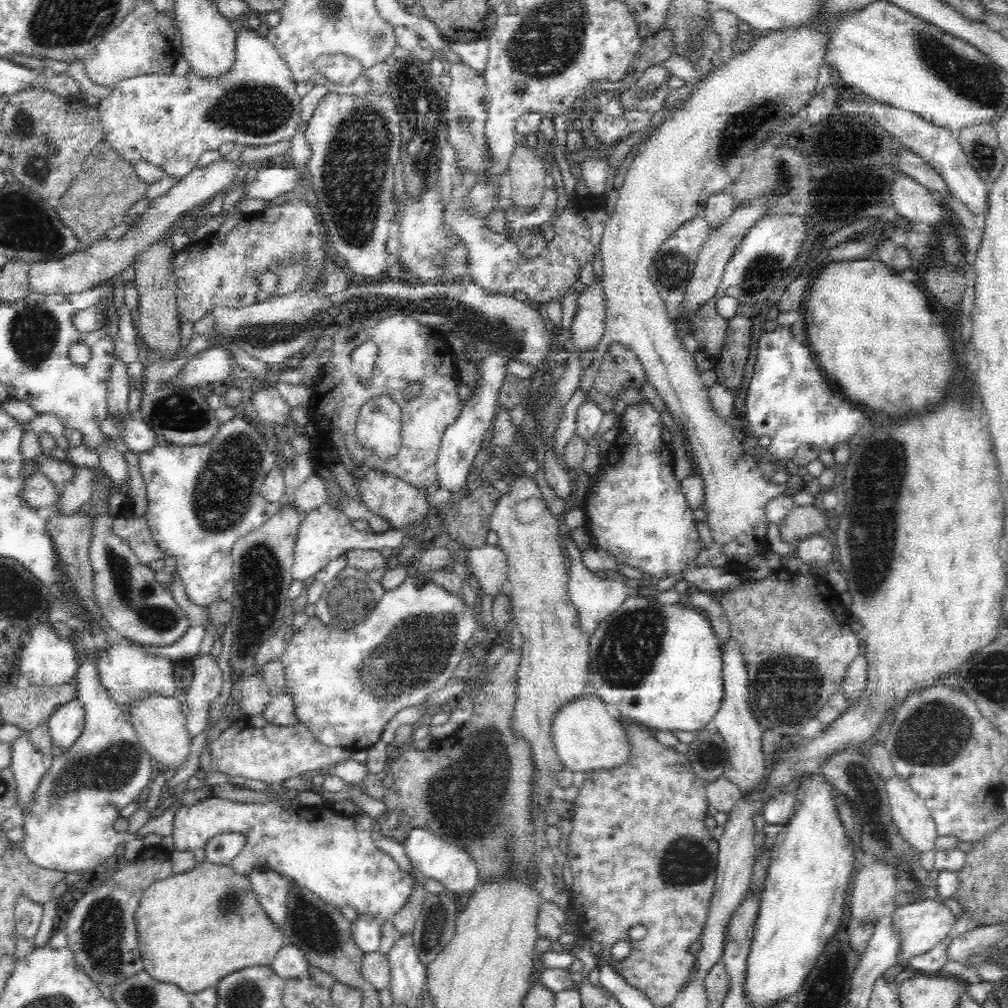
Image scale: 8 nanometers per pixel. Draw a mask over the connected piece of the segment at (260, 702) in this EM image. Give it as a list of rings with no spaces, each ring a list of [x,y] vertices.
[[[254,674],[250,678],[244,678],[236,690],[242,712],[246,716],[258,716],[262,714],[262,710],[270,704],[270,690],[268,684],[264,682],[264,678],[260,674]]]

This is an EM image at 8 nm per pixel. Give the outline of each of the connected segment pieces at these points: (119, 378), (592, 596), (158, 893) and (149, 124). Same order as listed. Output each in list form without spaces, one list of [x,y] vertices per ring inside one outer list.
[[[114,360],[110,366],[110,382],[108,382],[108,414],[116,418],[124,418],[128,412],[128,392],[132,390],[134,380],[128,376],[128,364]]]
[[[564,538],[564,548],[568,550],[568,562],[570,562],[568,564],[568,568],[570,568],[570,572],[568,572],[568,576],[570,576],[570,580],[568,580],[568,594],[570,594],[572,604],[578,608],[578,626],[580,626],[580,630],[588,638],[592,638],[596,634],[598,626],[604,624],[604,620],[608,620],[624,604],[626,598],[630,598],[628,592],[626,592],[628,588],[626,588],[626,582],[622,582],[624,578],[620,574],[618,576],[606,576],[606,580],[600,580],[598,576],[594,576],[594,572],[590,572],[584,566],[582,554],[566,538]]]
[[[200,862],[184,874],[174,874],[166,880],[152,884],[136,910],[136,930],[140,938],[140,956],[144,972],[160,984],[172,984],[186,994],[198,994],[206,988],[216,988],[226,976],[244,968],[272,968],[274,958],[284,948],[284,930],[278,928],[264,912],[258,894],[254,892],[248,876],[240,876],[232,866]]]
[[[238,26],[238,46],[236,46],[236,64],[234,68],[222,76],[204,80],[196,74],[188,74],[186,78],[178,76],[134,76],[116,82],[110,90],[110,96],[96,102],[100,112],[100,124],[104,128],[104,142],[118,154],[120,160],[128,164],[136,164],[146,160],[156,168],[164,170],[166,176],[174,176],[182,180],[190,172],[196,170],[198,160],[212,150],[220,150],[222,144],[234,142],[240,146],[256,148],[256,146],[270,146],[290,142],[300,128],[302,122],[302,106],[298,96],[298,84],[286,62],[280,58],[276,48],[264,38],[264,32],[254,32],[248,26]]]

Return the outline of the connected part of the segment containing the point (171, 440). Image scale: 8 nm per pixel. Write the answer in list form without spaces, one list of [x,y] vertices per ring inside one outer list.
[[[158,384],[148,390],[142,390],[142,404],[138,416],[160,436],[166,444],[176,446],[204,446],[216,436],[220,430],[220,422],[216,420],[216,412],[208,406],[208,394],[200,388],[182,388],[174,384]]]

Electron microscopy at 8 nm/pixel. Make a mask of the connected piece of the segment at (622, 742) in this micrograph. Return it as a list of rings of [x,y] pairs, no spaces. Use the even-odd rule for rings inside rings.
[[[586,692],[556,712],[556,718],[552,722],[552,740],[560,756],[560,764],[570,772],[582,774],[620,768],[620,764],[628,764],[632,752],[628,732],[620,718],[612,718],[606,710],[606,702],[598,696],[588,696]]]

